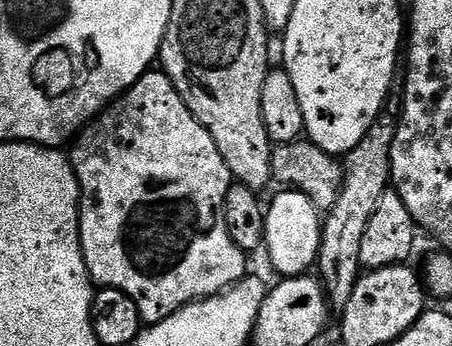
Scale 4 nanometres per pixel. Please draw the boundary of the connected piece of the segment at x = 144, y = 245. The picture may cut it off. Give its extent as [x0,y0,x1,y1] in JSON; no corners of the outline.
[68,69,248,325]

